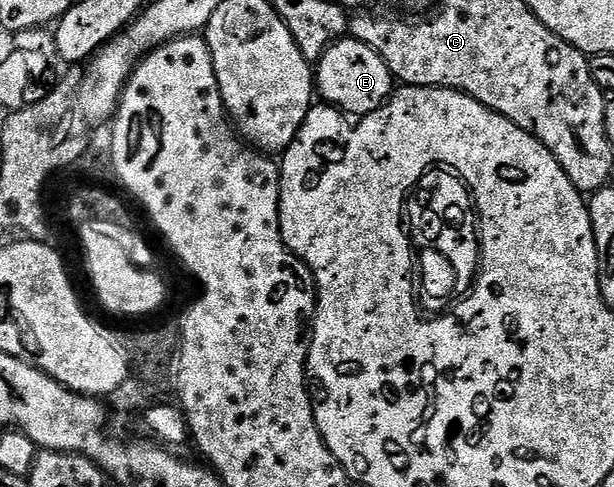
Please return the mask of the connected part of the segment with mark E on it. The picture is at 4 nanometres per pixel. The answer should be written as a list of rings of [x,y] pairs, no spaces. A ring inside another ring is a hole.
[[[350,35],[335,41],[323,52],[314,70],[317,93],[326,104],[347,115],[362,115],[380,109],[391,100],[393,78],[385,59]]]

